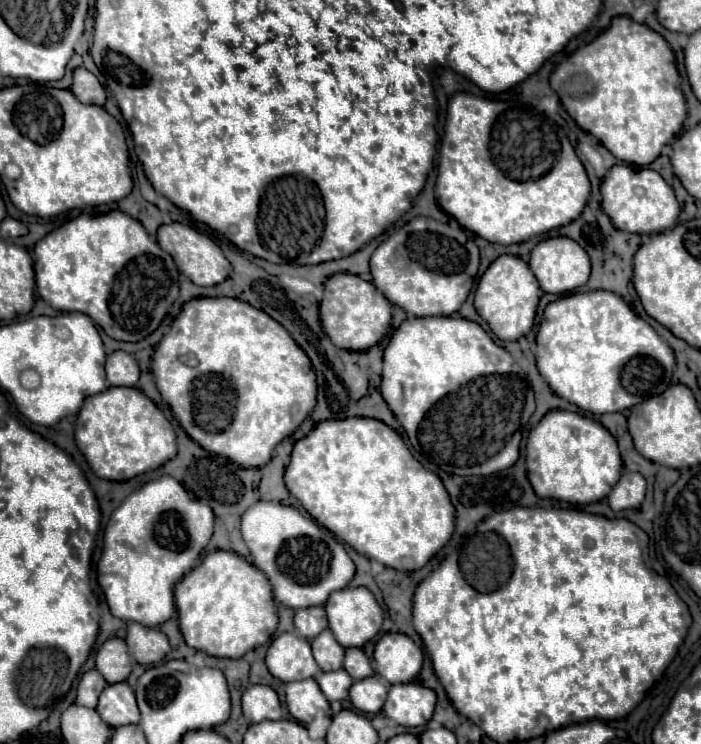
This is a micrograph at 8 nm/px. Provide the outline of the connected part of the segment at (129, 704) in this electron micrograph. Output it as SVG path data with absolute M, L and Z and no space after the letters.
M128 683L108 685L100 695L96 711L100 713L102 721L110 727L122 727L140 721L136 697Z

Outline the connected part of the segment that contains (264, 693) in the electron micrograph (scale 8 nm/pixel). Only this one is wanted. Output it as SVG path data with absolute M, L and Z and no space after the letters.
M252 685L242 695L242 713L248 723L260 723L266 719L278 721L282 717L280 711L280 701L272 687Z

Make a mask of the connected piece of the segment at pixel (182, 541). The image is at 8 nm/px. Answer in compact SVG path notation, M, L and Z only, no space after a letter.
M172 477L148 481L110 515L104 549L96 565L98 585L114 617L158 627L176 613L174 585L192 571L214 533L214 511L192 499Z

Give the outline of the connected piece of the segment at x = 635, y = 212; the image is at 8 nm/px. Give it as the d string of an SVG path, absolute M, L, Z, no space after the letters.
M614 165L602 181L602 209L612 219L614 227L628 233L660 233L672 229L680 215L680 205L672 187L660 177L660 173L634 167L634 165Z

